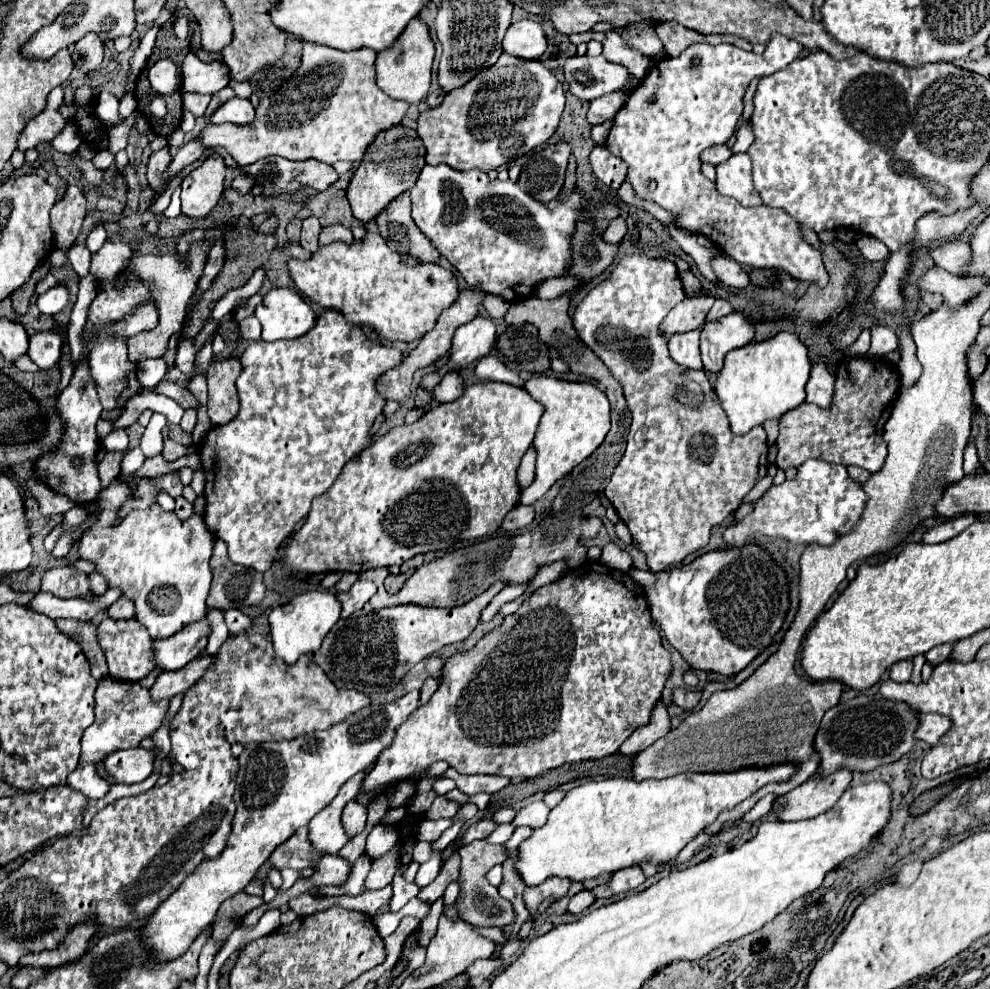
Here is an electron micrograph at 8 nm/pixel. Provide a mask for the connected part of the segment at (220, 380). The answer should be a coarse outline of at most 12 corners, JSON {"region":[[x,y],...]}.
{"region":[[239,358],[211,362],[205,372],[209,418],[227,424],[239,412]]}

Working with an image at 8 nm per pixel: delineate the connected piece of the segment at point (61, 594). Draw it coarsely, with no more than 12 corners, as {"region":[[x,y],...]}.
{"region":[[47,570],[41,590],[57,598],[95,598],[89,574]]}

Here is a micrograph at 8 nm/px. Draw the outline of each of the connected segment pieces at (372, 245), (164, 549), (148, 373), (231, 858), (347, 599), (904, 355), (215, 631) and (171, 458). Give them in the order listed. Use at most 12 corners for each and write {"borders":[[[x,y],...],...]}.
{"borders":[[[363,242],[291,260],[301,294],[417,342],[459,298],[453,270]],[[99,496],[79,556],[123,588],[153,640],[205,616],[213,536],[159,504],[115,524]],[[161,358],[137,364],[137,380],[143,388],[155,388],[165,378],[169,364]],[[411,690],[245,746],[227,846],[141,928],[185,954],[271,852],[393,742]],[[357,580],[349,592],[337,594],[341,618],[361,610],[377,592],[369,580]],[[907,326],[899,330],[901,390],[911,386],[921,364]],[[211,610],[209,646],[205,652],[219,652],[221,644],[229,638],[225,620],[219,610]],[[165,438],[161,456],[165,462],[175,462],[177,458],[196,451],[197,447],[177,444]]]}

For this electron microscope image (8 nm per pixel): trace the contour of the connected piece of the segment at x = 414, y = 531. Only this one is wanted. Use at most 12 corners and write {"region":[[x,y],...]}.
{"region":[[477,382],[389,430],[273,564],[365,572],[499,530],[545,412]]}

